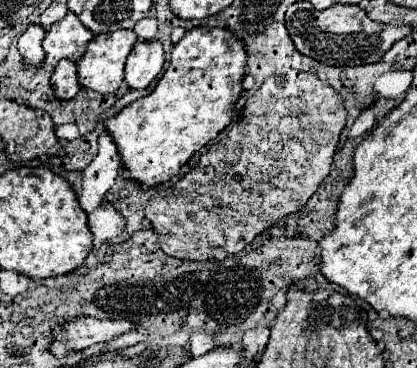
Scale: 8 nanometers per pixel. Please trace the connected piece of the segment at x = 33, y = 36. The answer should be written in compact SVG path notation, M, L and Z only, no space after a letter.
M31 23L27 31L19 37L19 53L23 55L27 65L41 65L45 59L41 41L45 37L45 29L37 23Z

